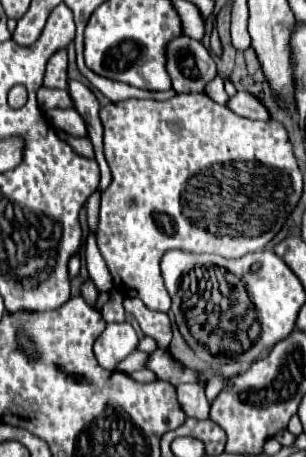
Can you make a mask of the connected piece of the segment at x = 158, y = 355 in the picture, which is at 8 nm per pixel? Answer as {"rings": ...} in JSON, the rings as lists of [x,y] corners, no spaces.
{"rings":[[[154,350],[152,354],[148,354],[148,360],[146,360],[146,368],[150,368],[158,380],[166,380],[170,382],[172,386],[178,386],[182,382],[198,382],[196,378],[196,370],[190,370],[190,368],[184,368],[182,364],[178,364],[170,354],[168,350]]]}

